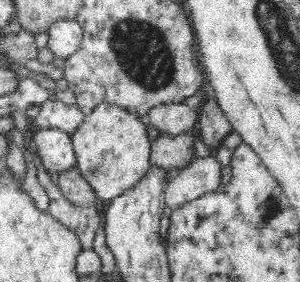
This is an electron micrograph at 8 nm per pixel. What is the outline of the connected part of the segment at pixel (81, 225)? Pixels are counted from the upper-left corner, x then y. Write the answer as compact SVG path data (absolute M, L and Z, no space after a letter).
M41 164L37 166L37 176L50 198L48 211L52 217L79 237L83 249L91 249L95 231L101 226L99 212L93 206L79 207L73 204Z

